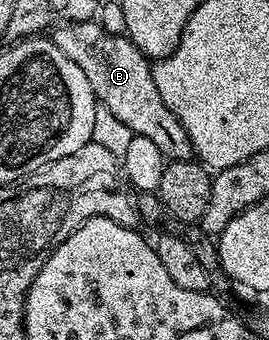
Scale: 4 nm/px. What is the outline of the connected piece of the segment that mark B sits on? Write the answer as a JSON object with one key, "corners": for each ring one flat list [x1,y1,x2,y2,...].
{"corners":[[96,19,71,20,56,25,52,29,51,39,55,46,59,46,59,50,63,50,63,54,67,54,67,58,71,58,71,62,75,62,75,66,79,66,79,70,83,70,87,82,91,82,91,90,97,95,98,105,119,118,119,121,130,128,134,136,142,135,143,138,152,141,169,160,194,159,195,153,191,146,191,138,187,138,187,130,183,130,175,114,171,114,163,98,159,98,159,90,155,90,150,57,144,56,128,35,108,32]]}

